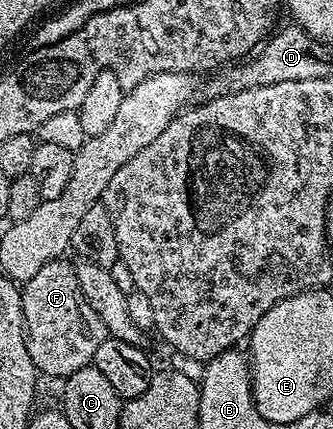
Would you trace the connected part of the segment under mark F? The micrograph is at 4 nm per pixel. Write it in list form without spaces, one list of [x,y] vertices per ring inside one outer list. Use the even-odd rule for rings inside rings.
[[[57,258],[41,265],[41,270],[21,287],[29,357],[40,376],[52,375],[56,381],[77,373],[77,369],[92,366],[97,345],[109,338],[105,325],[101,325],[101,317],[89,309],[89,301],[85,301],[85,293],[77,285],[74,266],[63,262],[67,261]]]

